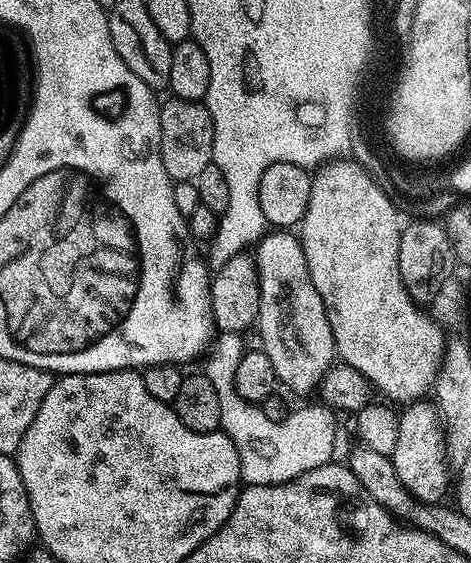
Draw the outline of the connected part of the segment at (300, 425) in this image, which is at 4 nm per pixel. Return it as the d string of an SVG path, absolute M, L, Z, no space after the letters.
M222 332L212 337L207 351L204 353L205 368L203 375L215 386L219 393L219 414L221 415L220 431L231 438L241 463L241 478L246 485L251 484L286 484L288 480L297 480L305 472L315 470L319 466L330 463L334 459L333 447L337 444L337 420L335 412L324 406L317 408L301 408L293 410L287 422L274 423L263 414L260 406L249 404L235 390L235 370L247 351L242 333Z

